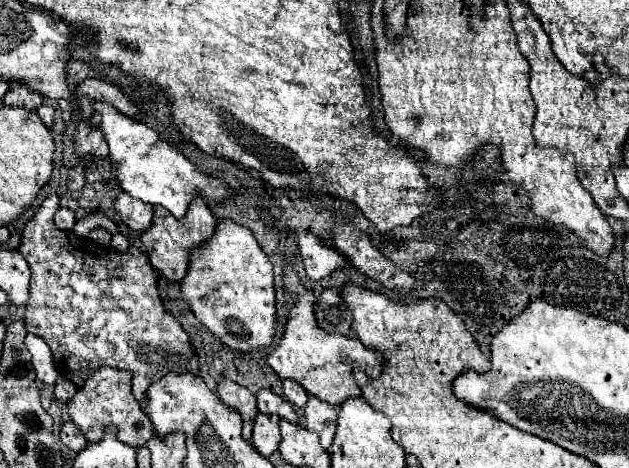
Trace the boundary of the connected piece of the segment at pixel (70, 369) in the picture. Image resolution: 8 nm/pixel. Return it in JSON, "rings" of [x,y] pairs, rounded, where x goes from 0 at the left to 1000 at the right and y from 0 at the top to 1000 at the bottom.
{"rings":[[[54,462],[54,466],[41,479],[41,487],[38,487],[38,496],[35,496],[35,517],[32,517],[32,530],[29,530],[29,534],[32,534],[32,543],[45,556],[48,577],[51,577],[48,641],[45,641],[41,667],[38,667],[41,705],[51,709],[51,714],[57,714],[57,718],[64,718],[67,726],[73,726],[73,735],[76,735],[79,748],[83,748],[83,761],[86,761],[86,774],[89,774],[95,799],[102,799],[105,808],[111,808],[121,825],[130,825],[130,821],[140,812],[140,803],[143,803],[149,791],[156,791],[159,782],[178,782],[178,786],[191,786],[191,791],[210,795],[213,808],[226,808],[226,859],[229,859],[229,850],[232,850],[232,829],[235,829],[245,812],[251,812],[254,803],[261,803],[261,799],[267,799],[267,795],[280,795],[280,799],[305,795],[305,799],[315,799],[318,778],[315,778],[315,765],[312,765],[312,756],[308,756],[308,748],[305,748],[305,739],[302,739],[302,731],[299,731],[299,714],[296,714],[296,709],[289,705],[289,697],[258,658],[254,637],[251,637],[251,585],[248,585],[248,577],[245,577],[242,564],[235,560],[235,547],[232,547],[226,534],[219,534],[216,526],[207,526],[197,543],[188,543],[188,538],[178,534],[175,526],[159,526],[159,521],[143,517],[143,513],[137,513],[137,509],[127,509],[127,504],[114,500],[114,496],[99,496],[99,491],[92,491],[89,479],[83,474],[83,462]]]}

